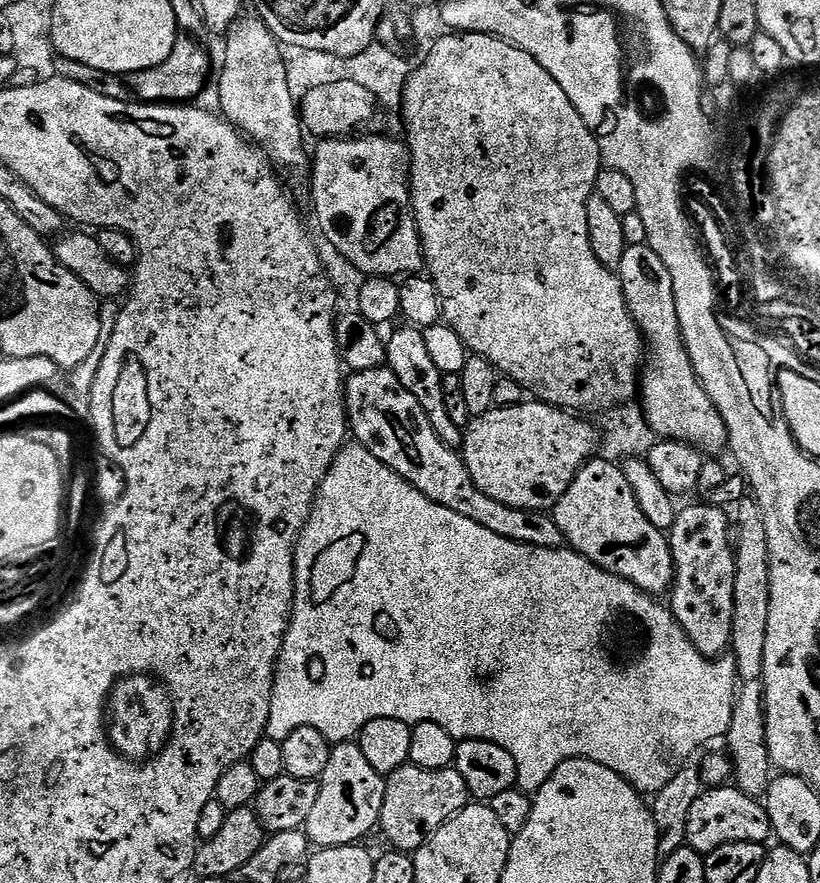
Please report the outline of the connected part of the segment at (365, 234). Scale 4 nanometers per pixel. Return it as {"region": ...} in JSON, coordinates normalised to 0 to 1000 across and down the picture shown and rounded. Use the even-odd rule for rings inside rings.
{"region":[[[444,154],[440,159],[430,156],[395,156],[390,163],[383,168],[383,176],[378,181],[378,196],[380,195],[380,236],[385,239],[385,254],[390,257],[390,263],[405,275],[405,281],[420,294],[426,294],[437,307],[444,308],[445,314],[472,313],[474,315],[487,314],[487,308],[491,310],[507,310],[518,302],[517,284],[512,277],[512,266],[507,255],[507,243],[502,241],[502,214],[500,212],[500,182],[498,180],[498,169],[491,162],[477,159],[473,154]]]}

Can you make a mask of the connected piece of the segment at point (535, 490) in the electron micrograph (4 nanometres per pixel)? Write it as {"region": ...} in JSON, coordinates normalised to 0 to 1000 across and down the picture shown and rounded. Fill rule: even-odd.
{"region":[[[640,455],[621,462],[601,460],[593,469],[579,472],[566,489],[563,515],[566,527],[573,532],[580,554],[591,557],[598,565],[623,575],[668,580],[690,559],[695,546],[707,531],[723,520],[729,507],[729,489],[716,480],[716,475],[673,458]]]}

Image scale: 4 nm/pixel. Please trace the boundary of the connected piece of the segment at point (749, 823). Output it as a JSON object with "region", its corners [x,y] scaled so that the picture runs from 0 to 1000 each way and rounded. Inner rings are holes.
{"region":[[[899,890],[865,891],[855,896],[854,903],[841,913],[841,923],[837,925],[838,959],[855,967],[876,963],[876,958],[885,958],[885,954],[924,954],[935,957],[943,950],[940,929],[935,924],[933,912],[921,901],[912,901]]]}

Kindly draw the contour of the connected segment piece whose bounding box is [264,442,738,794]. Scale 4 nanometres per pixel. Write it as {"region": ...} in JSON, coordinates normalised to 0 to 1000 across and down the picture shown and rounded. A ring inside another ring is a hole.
{"region":[[[433,501],[421,502],[407,519],[398,541],[385,556],[385,566],[380,571],[380,581],[376,583],[373,596],[361,610],[359,627],[361,642],[361,669],[356,673],[356,699],[351,702],[351,712],[346,719],[341,744],[337,747],[337,767],[332,773],[328,813],[324,818],[323,835],[328,838],[345,840],[365,824],[382,824],[388,831],[396,834],[401,843],[409,845],[429,840],[438,835],[446,818],[456,818],[456,813],[480,813],[485,818],[495,818],[499,822],[515,818],[529,818],[529,822],[539,822],[544,831],[549,831],[559,840],[563,838],[587,838],[602,840],[602,845],[612,845],[622,858],[629,864],[629,878],[634,896],[652,899],[661,889],[691,861],[723,861],[754,877],[768,890],[773,890],[782,899],[799,899],[812,886],[817,886],[822,873],[815,866],[815,856],[839,856],[848,847],[857,845],[862,838],[872,834],[882,835],[891,818],[894,794],[899,790],[900,769],[898,750],[893,745],[865,745],[851,741],[837,723],[832,709],[821,700],[813,687],[805,685],[801,676],[778,668],[757,652],[744,650],[727,639],[722,639],[712,630],[688,621],[657,621],[645,616],[633,616],[622,609],[612,609],[612,605],[602,605],[602,600],[593,600],[593,596],[583,596],[583,591],[573,591],[573,587],[563,587],[563,582],[554,582],[554,578],[544,578],[544,573],[534,573],[520,559],[515,559],[500,546],[495,546],[480,532],[476,532],[451,510],[446,510]],[[771,716],[788,716],[788,736],[783,743],[768,747],[768,761],[751,761],[751,775],[761,775],[761,800],[744,788],[744,775],[749,766],[739,752],[739,745],[766,747],[766,738],[771,738]]]}

